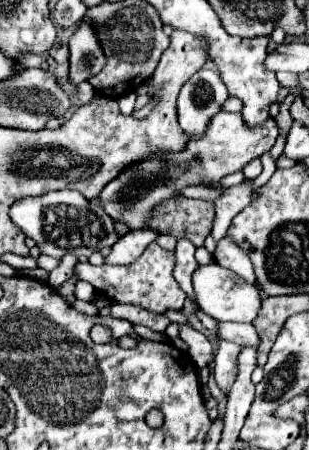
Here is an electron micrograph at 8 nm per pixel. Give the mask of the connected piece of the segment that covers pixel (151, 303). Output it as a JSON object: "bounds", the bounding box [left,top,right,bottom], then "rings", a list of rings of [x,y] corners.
{"bounds":[75,243,185,313],"rings":[[[151,243],[143,255],[133,261],[131,265],[101,265],[95,267],[91,263],[77,263],[75,271],[79,275],[79,279],[91,283],[97,291],[103,291],[109,299],[113,299],[115,303],[131,303],[131,305],[139,305],[151,313],[163,313],[165,309],[181,309],[183,301],[185,301],[185,293],[181,291],[181,287],[177,285],[177,281],[173,279],[173,269],[175,265],[175,255],[173,251],[161,249],[157,243]]]}

